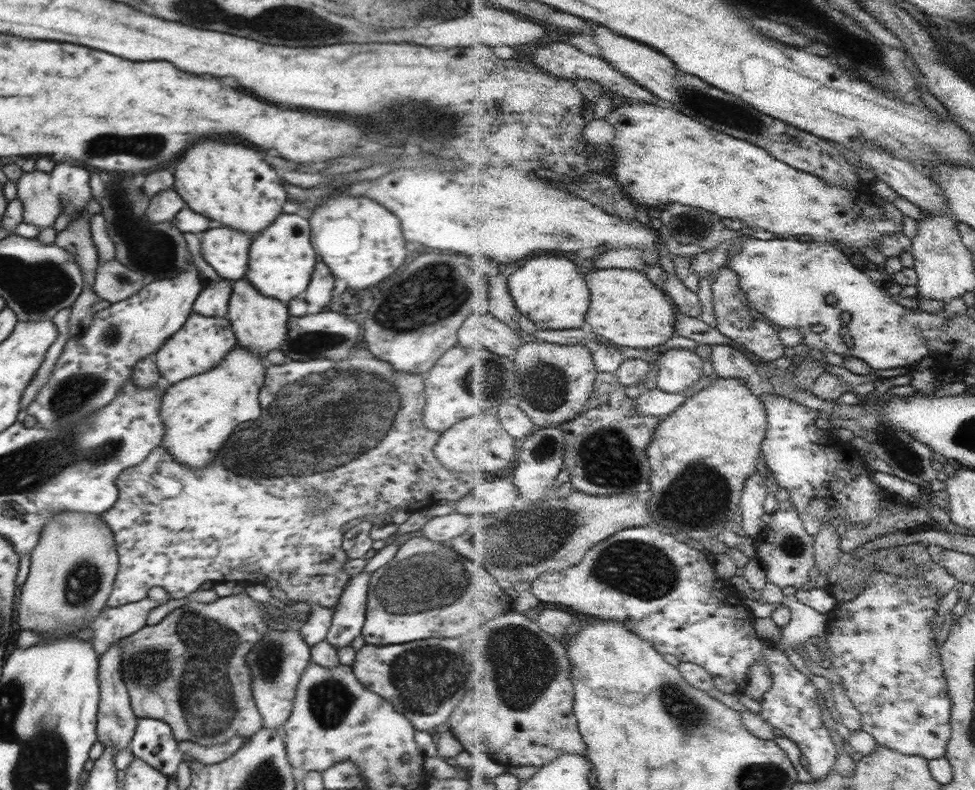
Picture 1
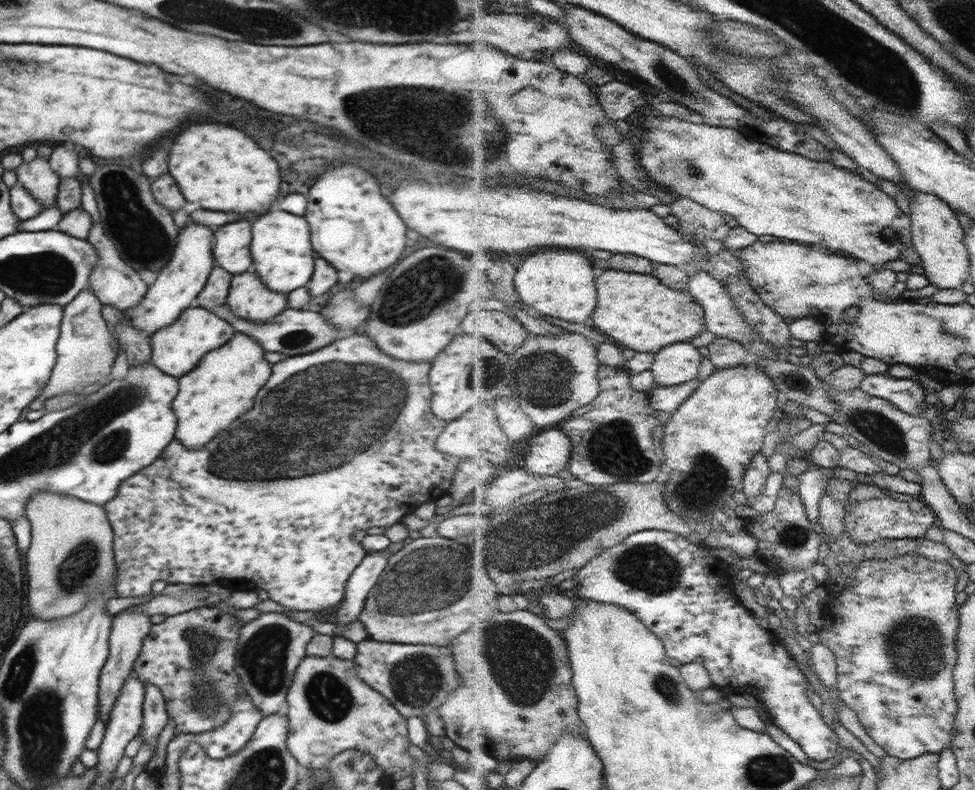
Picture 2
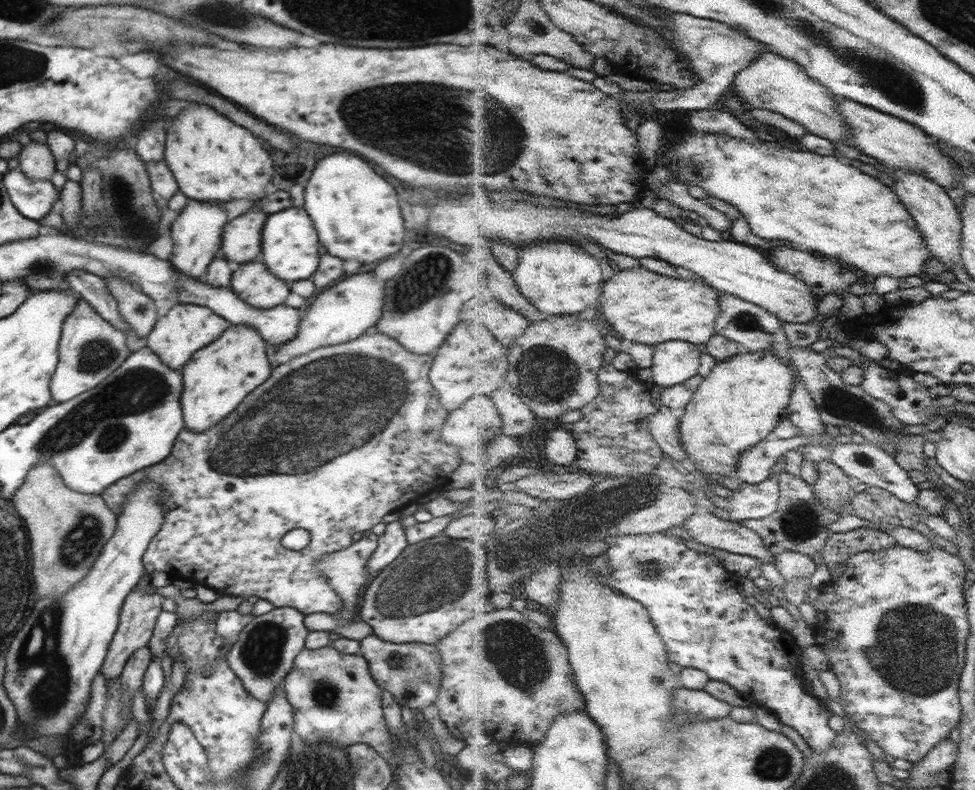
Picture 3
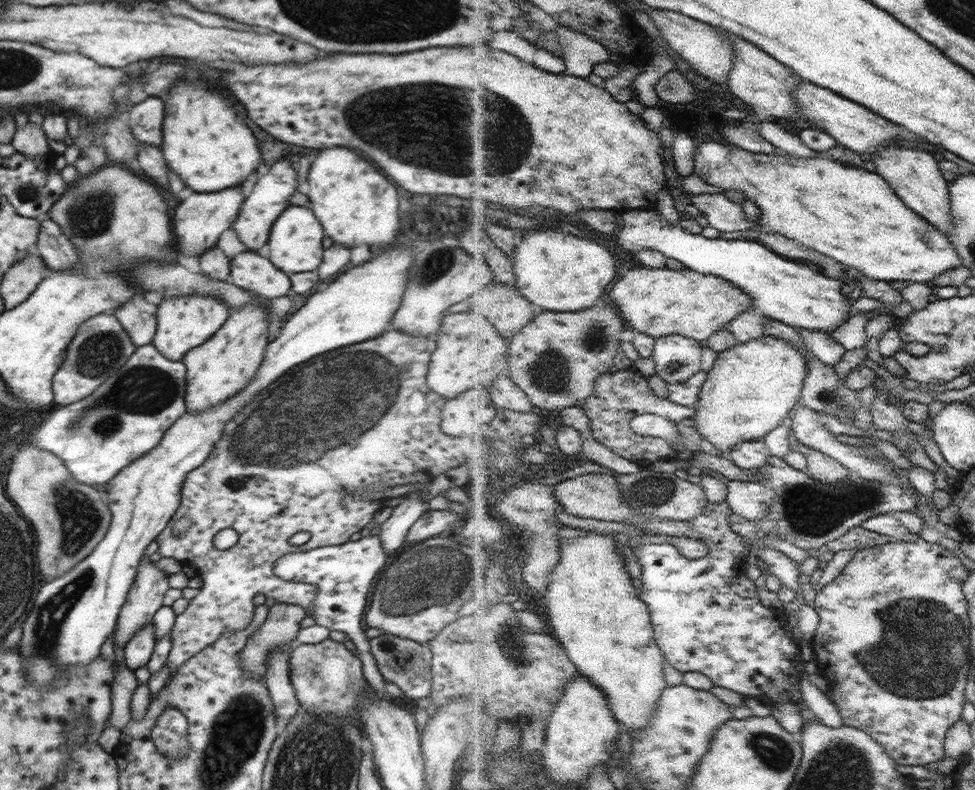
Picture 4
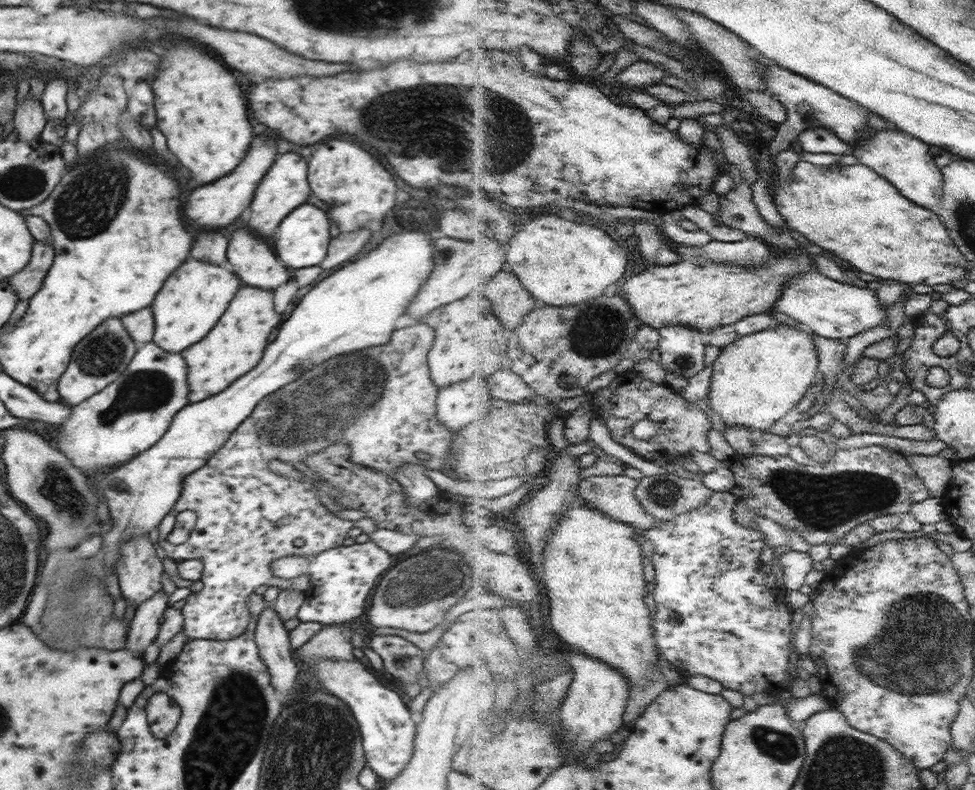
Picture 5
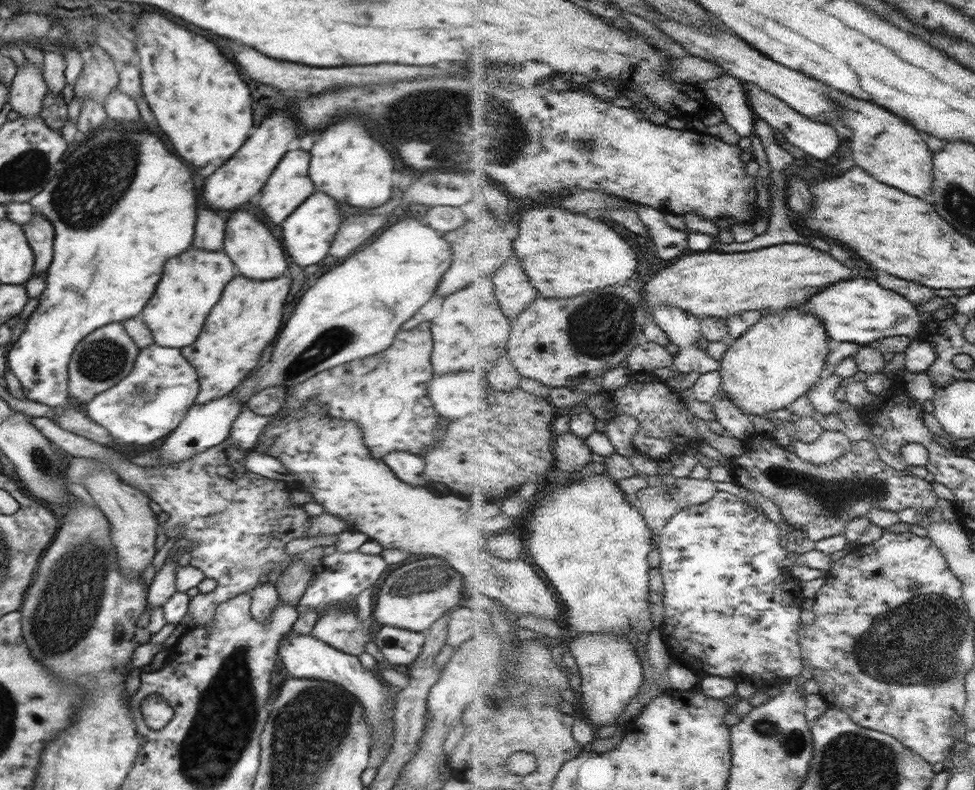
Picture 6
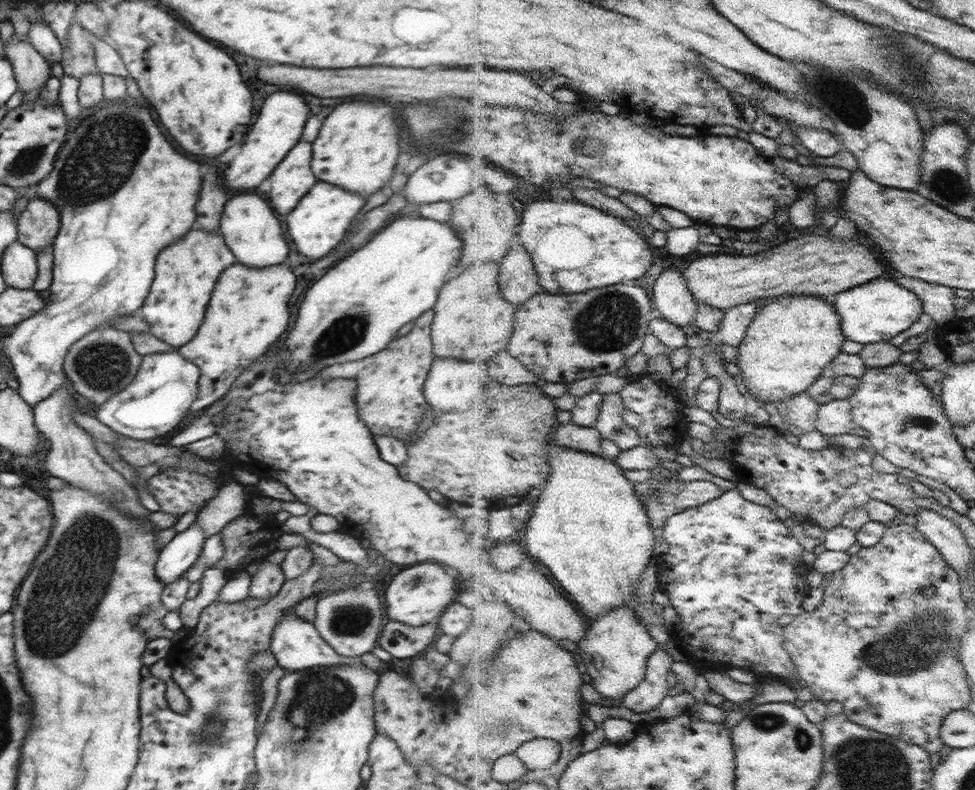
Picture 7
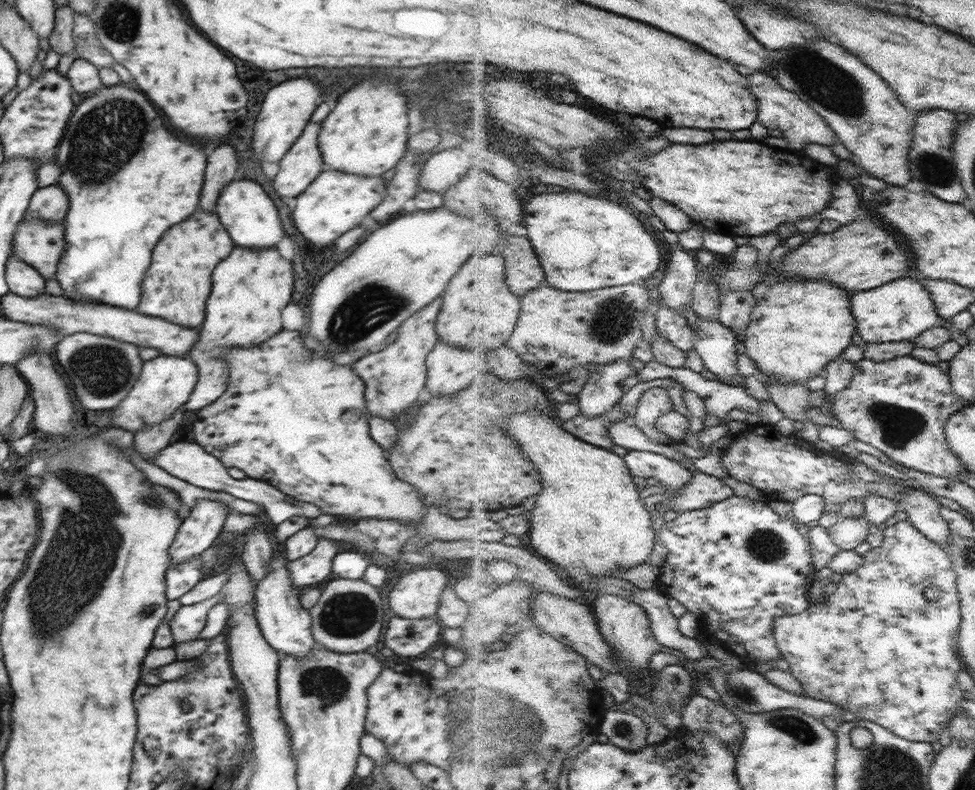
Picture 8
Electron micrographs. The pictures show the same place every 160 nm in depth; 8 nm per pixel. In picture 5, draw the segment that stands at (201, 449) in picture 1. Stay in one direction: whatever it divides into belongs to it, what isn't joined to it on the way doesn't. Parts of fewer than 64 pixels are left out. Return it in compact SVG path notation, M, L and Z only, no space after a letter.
M252 286L239 288L238 294L228 304L228 310L208 336L181 353L189 368L189 402L197 403L214 396L250 372L260 362L268 337L278 324L280 314L274 310L272 290Z

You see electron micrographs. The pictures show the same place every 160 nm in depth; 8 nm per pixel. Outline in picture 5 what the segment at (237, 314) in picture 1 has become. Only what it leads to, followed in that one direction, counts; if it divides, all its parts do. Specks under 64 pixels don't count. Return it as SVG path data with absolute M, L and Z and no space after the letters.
M234 230L228 244L228 262L231 272L236 274L242 285L258 288L278 288L288 282L290 274L280 264L276 254L246 230Z

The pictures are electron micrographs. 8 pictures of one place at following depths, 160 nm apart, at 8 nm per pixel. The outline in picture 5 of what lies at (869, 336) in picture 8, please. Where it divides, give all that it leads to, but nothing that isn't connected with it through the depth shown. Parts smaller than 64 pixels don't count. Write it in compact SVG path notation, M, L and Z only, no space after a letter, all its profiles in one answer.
M822 272L802 273L788 281L784 297L776 302L772 313L783 313L803 324L811 332L826 338L852 339L888 322L888 308L880 304L878 292L870 287L860 288L842 284Z

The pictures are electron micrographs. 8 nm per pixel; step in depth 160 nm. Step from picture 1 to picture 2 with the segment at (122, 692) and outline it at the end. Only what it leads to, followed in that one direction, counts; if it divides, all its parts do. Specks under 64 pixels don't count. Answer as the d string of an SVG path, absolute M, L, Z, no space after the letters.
M132 607L124 609L112 617L113 623L109 638L109 655L99 676L100 709L98 709L98 714L100 714L104 724L106 724L109 719L110 711L116 702L123 682L133 671L133 666L139 657L144 637L150 632L153 625L150 621L150 615L139 611L138 609L133 609Z

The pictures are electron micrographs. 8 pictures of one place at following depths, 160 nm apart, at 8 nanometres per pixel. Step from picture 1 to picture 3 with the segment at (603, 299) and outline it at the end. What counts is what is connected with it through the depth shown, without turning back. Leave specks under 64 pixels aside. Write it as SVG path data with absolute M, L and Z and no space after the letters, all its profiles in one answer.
M643 265L634 270L624 270L612 280L608 280L608 288L604 288L604 300L602 300L604 312L608 320L622 332L624 339L632 343L648 344L658 346L660 344L674 341L686 340L693 344L708 344L717 335L717 321L722 316L722 304L720 304L720 292L705 280L683 280L682 278L670 278L656 274Z

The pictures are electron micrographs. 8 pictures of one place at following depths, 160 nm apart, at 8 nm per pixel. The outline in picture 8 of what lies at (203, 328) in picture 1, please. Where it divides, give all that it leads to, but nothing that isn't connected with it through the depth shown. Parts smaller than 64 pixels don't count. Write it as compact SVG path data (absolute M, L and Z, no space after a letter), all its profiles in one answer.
M196 210L188 220L168 228L152 252L152 264L144 274L142 300L136 311L186 328L200 328L204 322L204 304L210 296L212 270L230 254L232 248L234 242L218 220L217 213Z

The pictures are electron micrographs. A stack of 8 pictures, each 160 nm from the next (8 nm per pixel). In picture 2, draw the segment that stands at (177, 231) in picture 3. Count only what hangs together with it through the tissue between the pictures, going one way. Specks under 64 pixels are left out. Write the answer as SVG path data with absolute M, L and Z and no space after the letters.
M194 222L186 224L180 230L168 265L158 274L156 282L148 288L144 299L138 306L122 312L132 326L143 330L142 332L151 337L152 334L160 332L161 328L172 324L186 308L194 306L214 267L213 234L208 226Z

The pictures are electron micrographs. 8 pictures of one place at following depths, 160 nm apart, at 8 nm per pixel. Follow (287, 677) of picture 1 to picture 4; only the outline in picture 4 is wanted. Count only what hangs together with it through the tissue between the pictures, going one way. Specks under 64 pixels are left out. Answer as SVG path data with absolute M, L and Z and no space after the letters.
M274 603L264 624L249 638L241 651L241 665L246 672L258 677L265 686L268 653L272 649L293 650L300 621L307 612L297 604Z

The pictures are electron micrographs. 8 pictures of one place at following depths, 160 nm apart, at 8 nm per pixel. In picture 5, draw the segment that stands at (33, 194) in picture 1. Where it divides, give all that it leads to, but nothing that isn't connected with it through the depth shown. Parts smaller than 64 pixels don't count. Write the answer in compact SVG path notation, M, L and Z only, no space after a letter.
M30 92L23 100L15 108L14 131L18 133L21 141L30 142L41 134L48 118L41 101L36 101Z

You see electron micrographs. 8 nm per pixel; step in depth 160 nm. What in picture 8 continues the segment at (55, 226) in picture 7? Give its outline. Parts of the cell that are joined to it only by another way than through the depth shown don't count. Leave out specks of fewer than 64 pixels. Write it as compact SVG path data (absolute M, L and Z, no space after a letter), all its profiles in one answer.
M58 184L40 187L33 195L24 217L62 223L69 209L66 191Z

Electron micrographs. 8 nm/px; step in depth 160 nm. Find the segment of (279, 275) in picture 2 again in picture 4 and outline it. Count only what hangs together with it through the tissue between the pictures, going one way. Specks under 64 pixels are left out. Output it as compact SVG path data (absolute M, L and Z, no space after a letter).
M288 206L276 220L268 240L268 258L284 272L312 272L322 262L322 240L324 240L323 226L316 220L311 208L304 206Z

